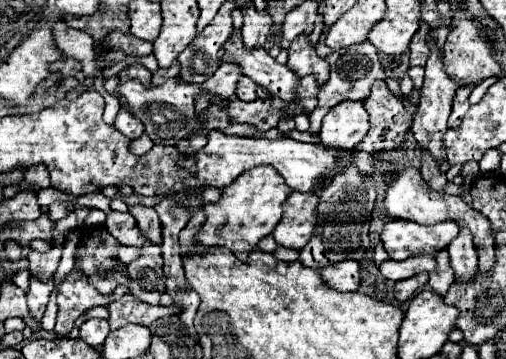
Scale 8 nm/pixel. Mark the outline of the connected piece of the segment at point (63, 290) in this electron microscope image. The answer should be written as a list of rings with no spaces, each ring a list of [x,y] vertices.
[[[79,265],[73,267],[73,271],[63,279],[63,283],[57,287],[57,327],[55,335],[65,337],[71,333],[75,319],[93,307],[107,307],[113,301],[121,299],[127,293],[127,287],[117,287],[111,295],[101,295],[93,285],[89,285],[83,269]]]

